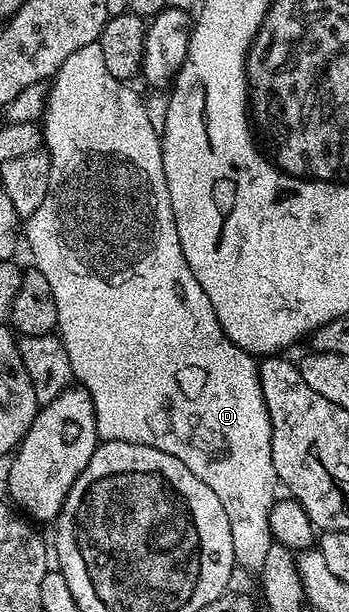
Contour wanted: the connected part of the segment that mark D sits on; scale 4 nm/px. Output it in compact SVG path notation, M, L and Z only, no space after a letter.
M98 43L89 47L81 47L81 51L73 51L65 63L55 73L47 91L47 107L43 110L41 128L43 145L47 157L51 161L51 178L49 191L45 195L45 203L37 207L32 217L26 218L25 237L31 244L31 257L34 268L49 279L49 287L53 291L53 299L57 303L58 336L69 355L71 376L93 399L97 431L100 442L128 441L138 445L157 447L157 451L165 451L165 455L173 455L173 459L181 459L217 499L223 501L225 515L229 515L229 527L233 531L233 555L235 564L240 570L258 571L265 563L265 555L273 543L270 531L271 506L277 501L275 489L279 485L279 477L273 467L273 447L271 446L271 424L269 411L265 407L265 399L259 382L259 367L256 358L246 353L237 343L233 343L225 335L221 323L217 319L217 311L213 311L213 303L209 303L209 295L201 291L201 283L197 283L197 275L185 263L185 251L181 251L181 239L177 239L177 223L173 219L173 207L169 199L169 187L165 179L163 166L163 143L160 130L151 122L143 101L131 90L126 81L118 81L109 75L109 67L105 67L105 58L101 55Z

